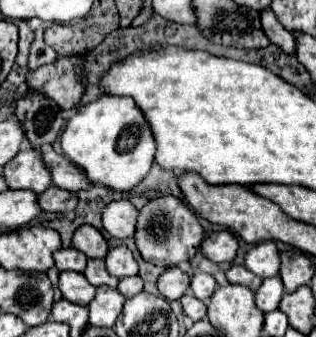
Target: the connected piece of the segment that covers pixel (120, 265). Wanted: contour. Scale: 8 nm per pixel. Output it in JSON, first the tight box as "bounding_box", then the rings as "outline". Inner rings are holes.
{"bounding_box":[105,245,139,279],"outline":[[[125,245],[111,249],[109,255],[105,257],[105,263],[107,263],[107,271],[119,279],[139,273],[139,265],[137,265],[133,253]]]}

